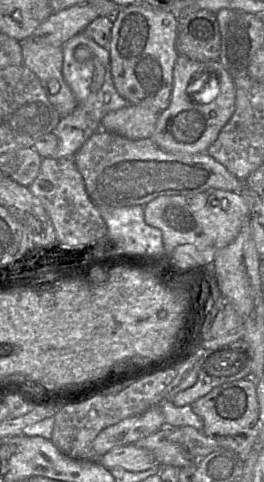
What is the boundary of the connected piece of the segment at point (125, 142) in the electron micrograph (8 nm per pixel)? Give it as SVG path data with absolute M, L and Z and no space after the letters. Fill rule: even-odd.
M99 129L73 156L76 168L83 178L87 194L95 206L144 206L160 196L193 195L209 189L243 192L245 182L238 179L206 153L170 153L160 149L150 138L130 140L119 134Z

